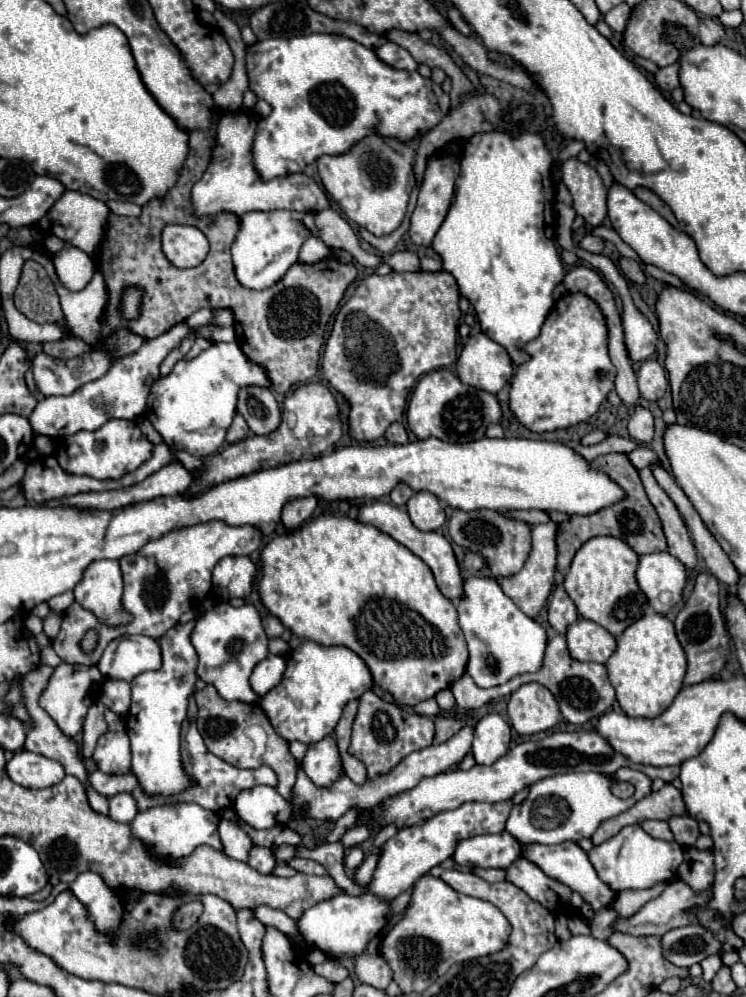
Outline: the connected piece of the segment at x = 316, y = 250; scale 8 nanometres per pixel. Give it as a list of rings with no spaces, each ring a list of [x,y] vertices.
[[[310,235],[300,247],[298,261],[302,261],[302,263],[318,263],[318,261],[322,261],[322,257],[328,257],[330,253],[332,253],[332,249],[328,245],[324,245],[318,237]]]

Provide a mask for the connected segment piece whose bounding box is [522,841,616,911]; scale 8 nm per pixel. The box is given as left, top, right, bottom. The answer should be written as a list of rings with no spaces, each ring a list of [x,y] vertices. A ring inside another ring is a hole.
[[[564,841],[562,845],[540,845],[540,843],[528,843],[528,845],[522,845],[522,857],[526,857],[528,861],[532,861],[534,865],[538,865],[550,879],[570,887],[572,891],[580,893],[582,899],[586,903],[590,903],[590,907],[596,911],[596,909],[602,909],[602,907],[608,907],[612,905],[616,893],[598,879],[598,875],[594,873],[594,867],[590,865],[586,853],[574,843],[574,841]]]

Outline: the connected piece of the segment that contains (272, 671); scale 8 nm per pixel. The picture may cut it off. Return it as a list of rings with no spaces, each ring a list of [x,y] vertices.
[[[268,655],[266,659],[262,659],[262,661],[254,667],[254,671],[252,671],[252,675],[250,675],[252,691],[254,691],[258,697],[266,695],[274,685],[278,685],[278,681],[282,681],[284,669],[286,669],[284,657]]]

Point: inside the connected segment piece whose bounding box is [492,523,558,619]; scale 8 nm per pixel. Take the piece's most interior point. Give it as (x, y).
(529, 589)

